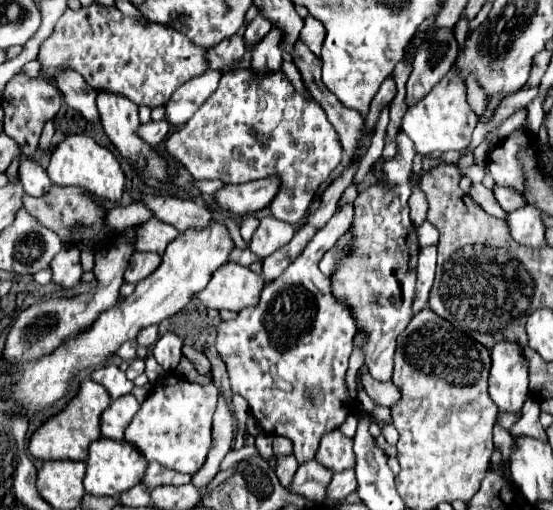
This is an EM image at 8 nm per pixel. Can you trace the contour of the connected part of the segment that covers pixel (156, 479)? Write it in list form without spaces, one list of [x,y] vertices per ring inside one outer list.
[[[150,464],[140,480],[140,484],[146,488],[146,492],[152,492],[158,486],[168,486],[168,484],[188,484],[192,476],[188,474],[174,474],[172,470],[162,470],[156,464]]]

